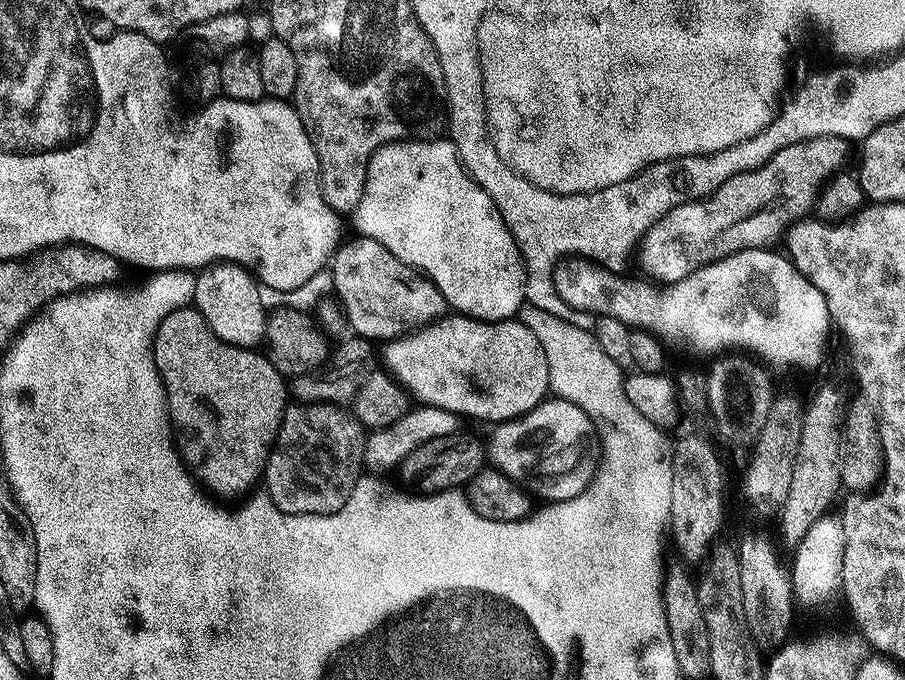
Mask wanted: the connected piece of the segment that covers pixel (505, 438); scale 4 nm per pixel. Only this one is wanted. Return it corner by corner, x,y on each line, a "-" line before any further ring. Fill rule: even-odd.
545,398
534,410
516,420
506,420
491,429
492,437
486,440
486,456
491,467
515,480
527,485
528,480
536,480
538,487
544,491
550,502
561,502
574,498
586,490
592,477
596,475
598,461
602,455
602,445
596,424
574,402
559,398

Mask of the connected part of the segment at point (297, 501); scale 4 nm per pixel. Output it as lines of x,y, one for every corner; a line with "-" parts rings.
289,403
262,473
268,497
290,514
337,512
362,475
365,439
365,429
347,407

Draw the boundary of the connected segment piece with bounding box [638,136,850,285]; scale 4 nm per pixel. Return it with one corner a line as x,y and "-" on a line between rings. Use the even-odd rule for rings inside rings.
842,136
818,137
791,144
778,150
778,154
774,154
774,158
770,158
761,168
750,170
748,175
738,176
732,183
724,185
719,195
713,196
712,200
702,198
674,206
674,210
658,218
658,222
654,222
654,226
650,226
650,230
646,230
646,234
640,237
638,257
640,256
640,268
644,271
641,273
653,272
657,281
664,280
660,282
669,285
694,274
694,270
710,266
735,252
775,245
772,243
779,236
781,239
797,220
805,219
813,211
818,193
845,167
844,159
848,156
848,148
849,141

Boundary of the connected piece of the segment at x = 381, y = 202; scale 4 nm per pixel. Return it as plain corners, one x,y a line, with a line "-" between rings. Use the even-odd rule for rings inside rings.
417,138
414,140
396,140
392,144
379,148
368,160
364,193
360,199
360,204
351,212
350,220
356,223
357,229
355,231
359,235
369,236
378,242
382,242
382,246
386,246
386,250
390,250
390,254
394,254
399,260
406,262
410,267
424,273
428,279
432,280
434,286
438,286
445,305
453,313
461,316
472,316
476,320
490,321
511,320
519,313
524,300
524,277
526,275
524,258
520,254
520,248
512,236
512,231
506,226
504,216
496,209
496,203
490,198
490,194
486,194
486,190
482,190
482,186
478,186
478,182
474,182
474,178
465,170
451,139

